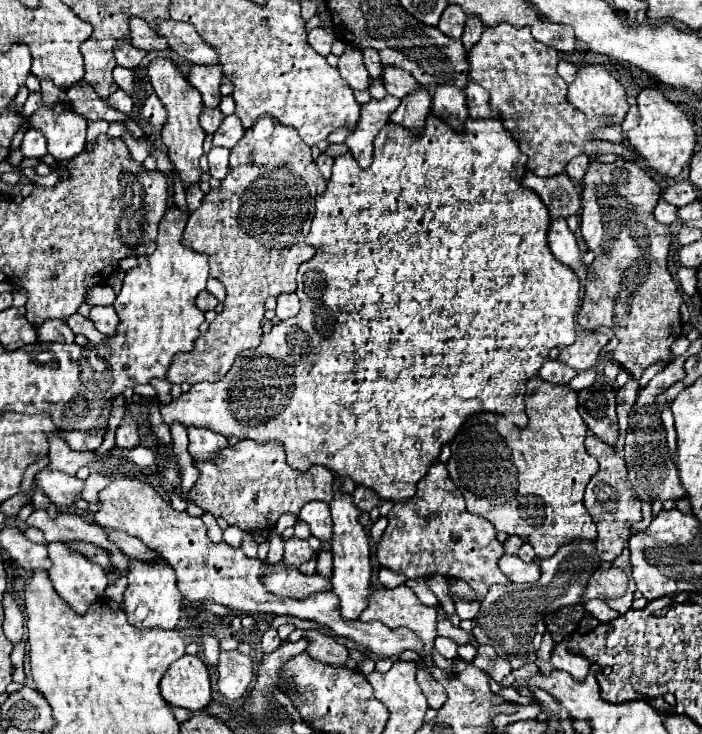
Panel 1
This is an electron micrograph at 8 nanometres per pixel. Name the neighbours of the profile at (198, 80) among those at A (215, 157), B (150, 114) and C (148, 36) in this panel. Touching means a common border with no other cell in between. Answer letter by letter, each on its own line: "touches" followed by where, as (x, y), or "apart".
A: apart
B: apart
C: apart

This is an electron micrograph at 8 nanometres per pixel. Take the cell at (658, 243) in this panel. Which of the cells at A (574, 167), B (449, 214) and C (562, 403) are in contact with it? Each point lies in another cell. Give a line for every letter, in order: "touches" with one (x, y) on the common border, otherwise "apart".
A: touches (584, 171)
B: touches (579, 305)
C: apart

